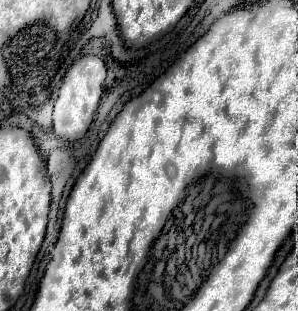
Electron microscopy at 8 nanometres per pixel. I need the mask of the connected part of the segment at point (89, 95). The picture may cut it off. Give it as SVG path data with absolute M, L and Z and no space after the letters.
M83 55L69 67L69 71L61 83L61 89L59 89L59 97L55 101L55 109L53 109L55 137L69 141L69 143L85 137L85 133L89 131L89 125L93 121L93 115L97 111L97 105L101 101L101 95L103 95L105 73L107 73L105 61L97 55Z

